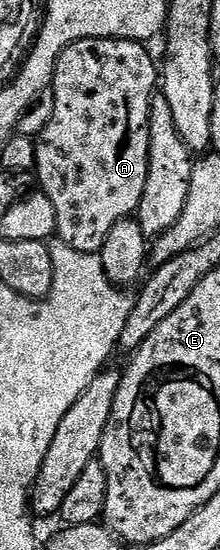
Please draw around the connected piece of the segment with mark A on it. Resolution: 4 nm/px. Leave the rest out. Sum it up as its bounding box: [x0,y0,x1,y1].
[35,39,159,255]

